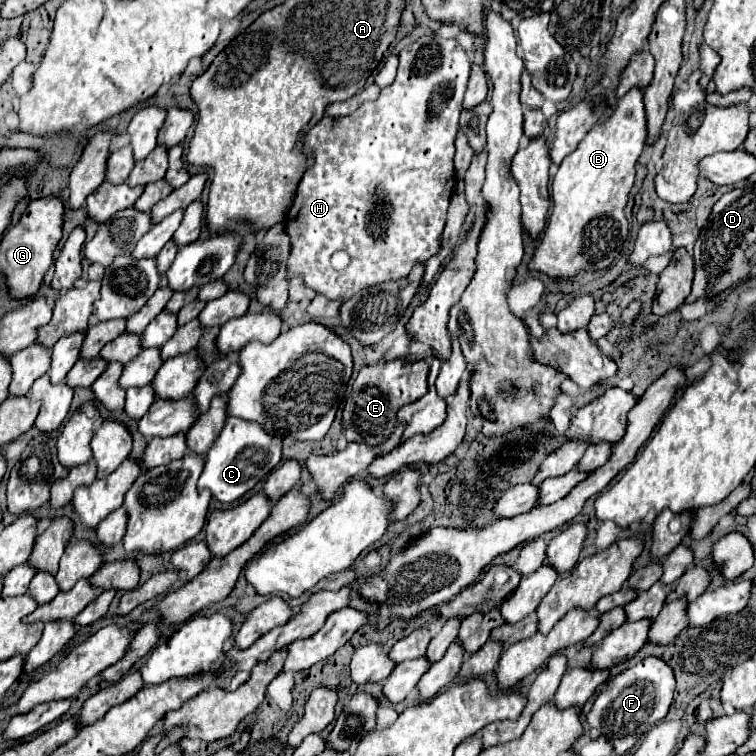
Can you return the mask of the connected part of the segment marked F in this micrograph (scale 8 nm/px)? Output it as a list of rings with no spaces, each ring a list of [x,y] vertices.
[[[646,657],[644,661],[610,679],[610,683],[596,697],[590,713],[586,715],[586,723],[590,725],[590,729],[596,729],[612,743],[616,755],[624,755],[634,749],[634,745],[650,731],[652,725],[666,717],[672,703],[672,693],[672,669],[658,657]]]

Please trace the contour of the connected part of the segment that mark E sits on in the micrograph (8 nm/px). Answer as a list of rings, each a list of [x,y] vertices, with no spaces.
[[[398,357],[392,361],[382,361],[378,365],[362,367],[342,409],[342,425],[346,439],[366,445],[384,443],[396,427],[398,409],[406,403],[420,399],[428,391],[428,371],[428,361],[410,361],[408,357]]]

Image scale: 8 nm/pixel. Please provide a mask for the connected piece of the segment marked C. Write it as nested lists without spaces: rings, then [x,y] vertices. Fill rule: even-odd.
[[[226,419],[220,437],[214,441],[206,453],[204,471],[198,479],[198,491],[208,489],[220,503],[234,503],[246,495],[260,479],[264,479],[282,459],[280,445],[272,445],[272,437],[262,431],[256,423],[246,423],[242,419]]]

